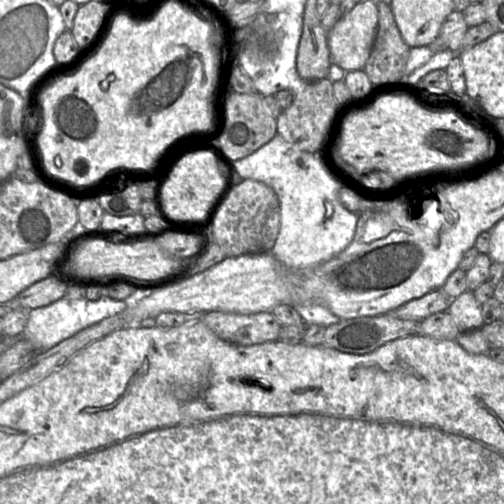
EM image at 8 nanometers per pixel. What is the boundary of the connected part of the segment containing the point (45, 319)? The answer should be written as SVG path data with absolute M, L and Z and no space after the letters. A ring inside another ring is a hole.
M101 296L96 301L88 301L84 298L78 300L61 298L48 306L35 308L28 312L28 319L22 332L22 338L29 341L36 352L44 352L81 330L107 317L119 314L125 309L126 301L114 300L107 296Z

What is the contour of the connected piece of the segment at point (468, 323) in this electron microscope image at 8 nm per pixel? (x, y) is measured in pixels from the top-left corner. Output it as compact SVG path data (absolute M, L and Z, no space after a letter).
M465 291L450 301L448 313L461 332L481 329L484 325L481 305L476 301L472 291Z

